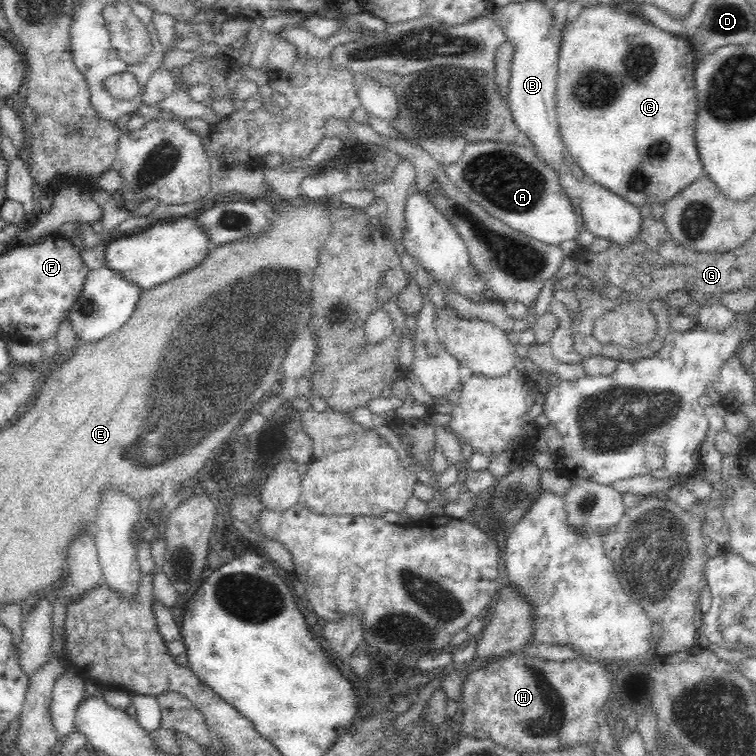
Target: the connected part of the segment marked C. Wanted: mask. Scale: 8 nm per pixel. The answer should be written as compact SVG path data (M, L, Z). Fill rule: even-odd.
M614 3L611 6L591 6L586 4L580 11L572 28L566 30L560 36L558 42L558 74L556 74L556 112L559 122L561 140L575 164L582 169L584 177L599 183L606 189L621 195L632 205L641 208L645 204L650 206L665 204L672 196L678 194L692 182L706 176L702 159L695 141L695 122L697 119L697 90L695 89L695 68L697 66L694 58L690 38L681 34L670 34L667 30L658 28L650 22L643 14L630 11L623 6Z

